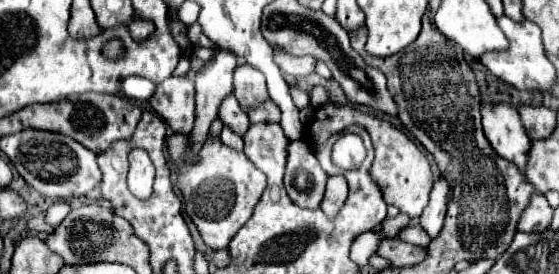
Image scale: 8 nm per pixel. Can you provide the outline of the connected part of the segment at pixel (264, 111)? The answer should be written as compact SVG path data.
M268 97L260 101L260 105L248 109L250 123L260 123L260 121L280 121L280 109L278 105Z

